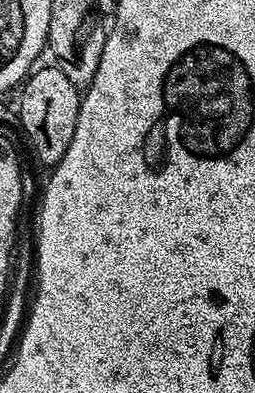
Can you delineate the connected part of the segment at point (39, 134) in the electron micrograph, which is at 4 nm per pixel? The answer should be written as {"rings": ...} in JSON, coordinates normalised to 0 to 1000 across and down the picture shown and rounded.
{"rings":[[[224,165],[196,168],[157,168],[110,188],[71,234],[67,270],[67,313],[90,321],[141,399],[180,420],[224,417],[239,399],[255,399],[255,379],[271,379],[271,359],[286,359],[286,338],[302,328],[318,249],[314,224],[294,221],[271,196],[255,196],[243,176]]]}

